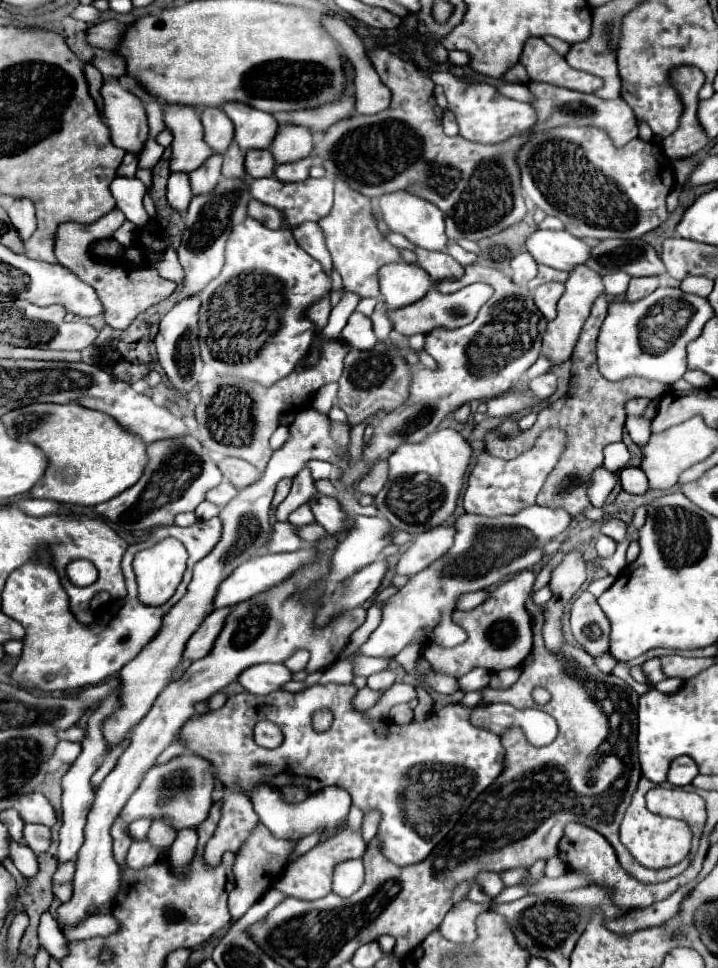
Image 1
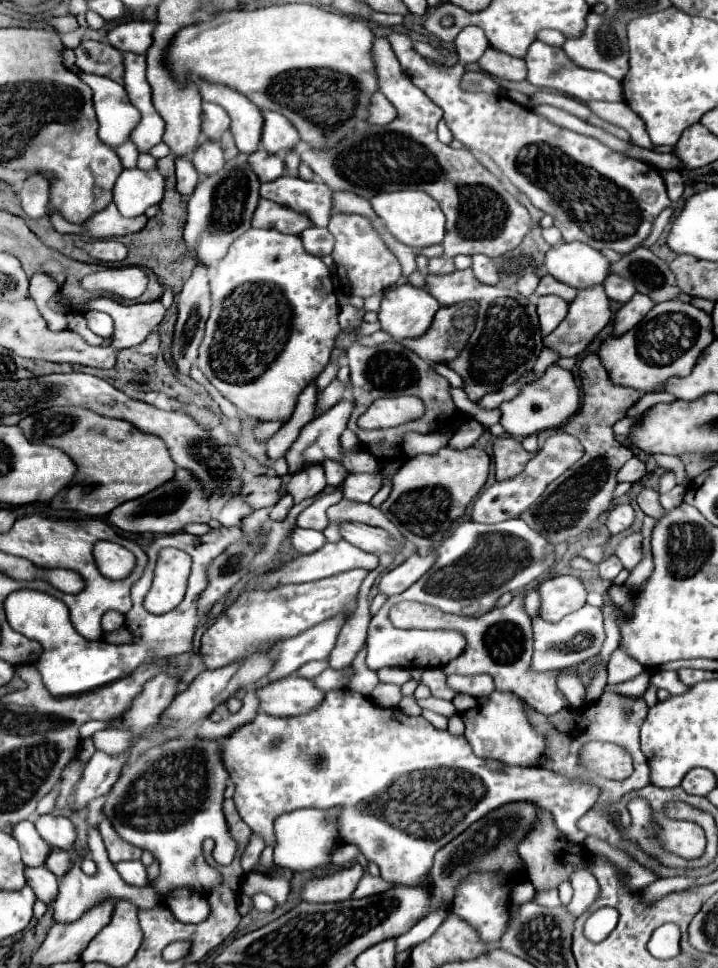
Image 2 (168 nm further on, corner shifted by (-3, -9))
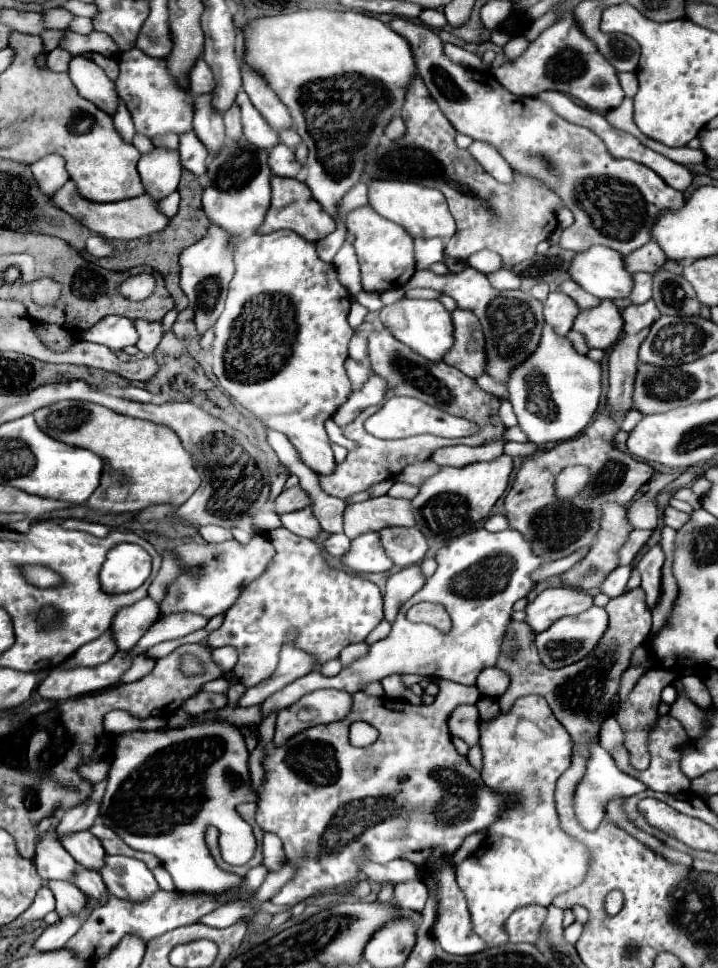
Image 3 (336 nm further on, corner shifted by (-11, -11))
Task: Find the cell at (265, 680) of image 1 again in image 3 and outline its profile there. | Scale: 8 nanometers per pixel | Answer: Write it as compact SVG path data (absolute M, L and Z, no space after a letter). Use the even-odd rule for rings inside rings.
M317 689L303 695L297 703L279 709L275 721L275 743L297 735L319 723L343 719L351 709L351 695L339 689Z

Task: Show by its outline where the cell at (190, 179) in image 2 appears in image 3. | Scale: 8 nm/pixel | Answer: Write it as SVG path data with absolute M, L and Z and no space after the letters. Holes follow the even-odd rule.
M193 131L179 135L179 155L181 155L181 165L185 169L189 169L197 177L205 175L209 153Z

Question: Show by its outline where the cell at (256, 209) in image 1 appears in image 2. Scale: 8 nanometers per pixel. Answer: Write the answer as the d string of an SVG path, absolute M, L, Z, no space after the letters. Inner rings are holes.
M259 199L259 207L253 215L253 227L259 229L277 229L281 233L289 235L301 235L305 229L313 227L311 219L305 213L299 213L295 209L287 209L275 201Z

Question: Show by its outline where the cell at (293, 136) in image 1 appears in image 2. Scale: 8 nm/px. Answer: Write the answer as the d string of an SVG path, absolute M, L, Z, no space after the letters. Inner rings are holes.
M263 109L261 115L263 115L261 147L265 151L283 155L285 151L295 149L299 145L297 129L293 129L293 125L289 125L289 121L285 121L285 117L281 117L281 113L273 113L273 111Z

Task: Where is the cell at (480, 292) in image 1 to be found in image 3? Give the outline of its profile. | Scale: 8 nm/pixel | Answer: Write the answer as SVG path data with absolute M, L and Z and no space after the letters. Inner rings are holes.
M455 309L451 315L455 327L455 343L449 355L445 355L441 361L457 367L467 377L479 377L485 373L485 339L481 323L473 311Z

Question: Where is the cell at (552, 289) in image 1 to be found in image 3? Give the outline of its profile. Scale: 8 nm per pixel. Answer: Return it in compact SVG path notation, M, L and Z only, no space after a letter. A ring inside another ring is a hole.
M555 291L545 299L545 321L561 337L567 335L569 329L573 327L577 313L579 313L577 303L573 303L573 299L569 299L565 293Z

